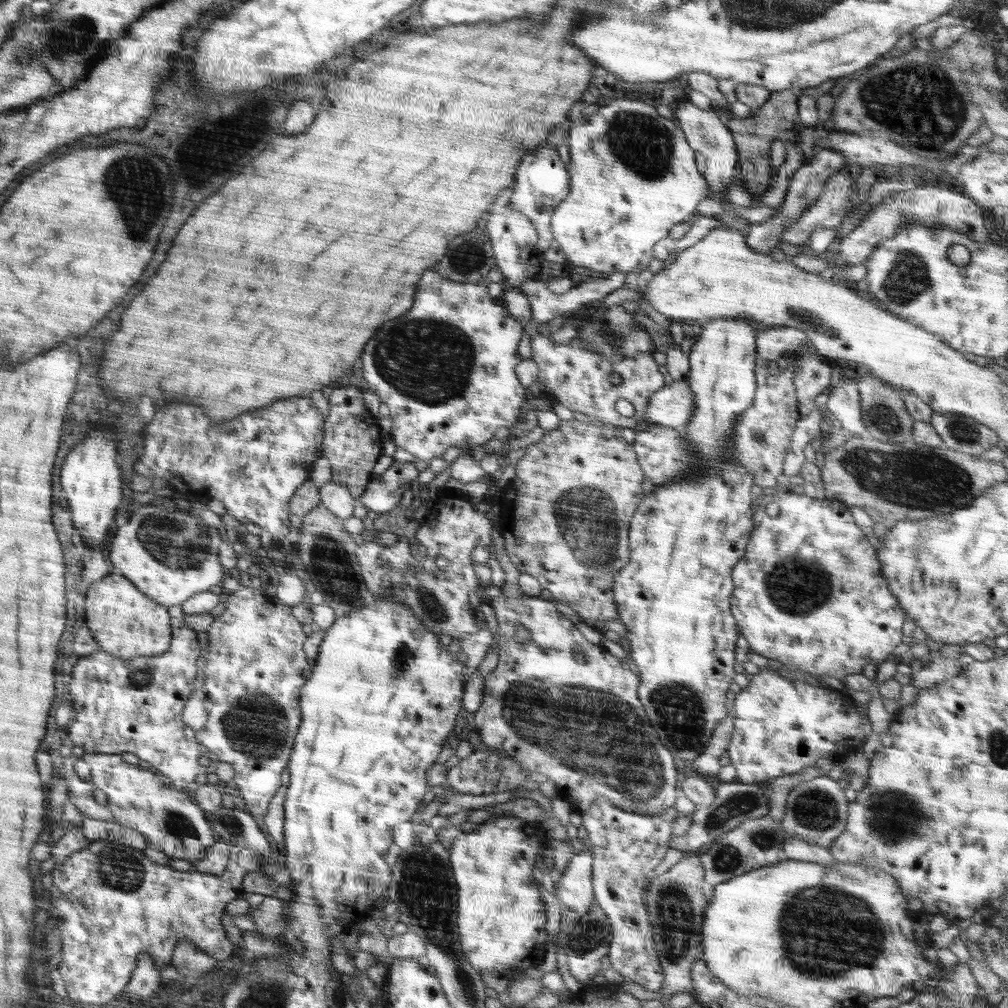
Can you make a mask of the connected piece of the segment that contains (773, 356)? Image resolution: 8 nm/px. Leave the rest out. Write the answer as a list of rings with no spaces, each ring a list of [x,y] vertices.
[[[770,327],[756,335],[757,366],[766,367],[770,360],[778,360],[786,352],[808,349],[810,338],[803,330],[792,327]]]

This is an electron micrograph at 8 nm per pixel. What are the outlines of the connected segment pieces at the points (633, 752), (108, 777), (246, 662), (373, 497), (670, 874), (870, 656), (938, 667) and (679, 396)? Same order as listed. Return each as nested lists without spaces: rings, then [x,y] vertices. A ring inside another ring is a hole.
[[[546,594],[521,598],[502,595],[489,603],[498,621],[496,642],[500,660],[496,669],[486,676],[486,691],[475,713],[473,728],[486,746],[504,751],[533,775],[544,774],[552,782],[566,780],[566,789],[576,792],[574,812],[583,813],[597,798],[604,797],[626,812],[659,815],[675,804],[684,770],[652,729],[638,699],[640,676],[630,660],[617,658],[600,644],[587,641],[576,625],[556,609],[555,603]],[[518,624],[529,630],[530,641],[516,641]]]
[[[84,752],[82,758],[74,755],[66,757],[62,779],[69,787],[67,800],[76,805],[84,818],[106,820],[137,830],[150,848],[164,852],[170,859],[198,862],[216,842],[217,837],[208,824],[206,813],[192,802],[191,794],[186,788],[177,790],[160,774],[139,765],[128,764],[121,755]],[[77,760],[84,760],[91,766],[90,780],[82,780],[74,771]],[[96,790],[104,792],[106,804],[99,804],[95,800]]]
[[[246,583],[243,588],[236,590],[229,595],[226,603],[226,609],[222,612],[222,615],[216,617],[214,622],[208,628],[208,647],[204,651],[208,652],[206,656],[206,662],[204,664],[204,684],[200,688],[195,688],[192,692],[192,696],[186,701],[184,705],[184,712],[181,713],[182,721],[186,728],[189,729],[191,736],[193,736],[202,746],[208,748],[208,750],[215,752],[218,755],[219,762],[231,763],[234,769],[233,781],[238,785],[241,796],[245,800],[245,810],[255,819],[263,819],[268,812],[268,806],[270,800],[274,797],[274,794],[278,791],[278,788],[282,786],[280,776],[284,772],[290,760],[290,754],[292,754],[294,740],[298,728],[301,724],[301,709],[299,705],[302,686],[308,681],[310,674],[313,670],[314,663],[310,665],[306,659],[303,646],[304,641],[307,639],[306,633],[302,631],[302,623],[300,623],[294,615],[292,615],[292,609],[284,603],[278,602],[276,598],[266,595],[264,591],[254,589],[249,586],[246,587]]]
[[[395,461],[378,478],[370,478],[366,490],[357,501],[377,513],[390,512],[402,500],[402,494],[410,490],[412,480],[418,478],[414,463]]]
[[[699,853],[688,854],[666,872],[656,874],[650,880],[647,909],[653,926],[655,950],[664,971],[664,984],[658,991],[646,990],[641,984],[632,981],[620,982],[619,988],[639,1000],[666,1000],[671,994],[678,995],[680,992],[694,996],[691,967],[702,950],[702,920],[710,898],[704,883],[704,871]]]
[[[782,489],[776,494],[765,497],[765,502],[772,502],[778,506],[778,515],[769,516],[763,505],[758,506],[753,513],[755,528],[750,533],[750,540],[746,545],[744,556],[732,569],[734,590],[732,591],[731,613],[735,618],[737,627],[742,636],[747,640],[750,649],[760,656],[766,657],[778,669],[782,669],[790,675],[801,676],[809,672],[812,676],[829,676],[842,681],[851,675],[863,673],[868,665],[878,666],[893,654],[898,644],[902,643],[902,626],[904,626],[904,609],[900,608],[898,599],[894,597],[888,581],[882,576],[882,565],[876,556],[876,548],[870,544],[860,526],[854,523],[850,507],[836,499],[815,499],[806,494],[797,494],[792,489]]]
[[[934,658],[928,665],[923,666],[920,672],[912,676],[911,685],[920,689],[930,689],[944,680],[956,677],[962,673],[962,668],[956,659]]]
[[[686,380],[668,381],[650,396],[642,424],[645,427],[656,424],[680,428],[687,424],[696,409],[690,383]]]

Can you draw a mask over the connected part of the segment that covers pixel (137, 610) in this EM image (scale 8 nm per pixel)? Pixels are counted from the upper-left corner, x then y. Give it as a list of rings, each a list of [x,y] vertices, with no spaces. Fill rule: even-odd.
[[[111,573],[88,585],[83,593],[82,610],[87,627],[100,645],[100,650],[110,653],[111,656],[124,660],[136,656],[152,657],[166,652],[169,648],[172,629],[170,629],[171,617],[168,614],[168,607],[152,600],[122,574]]]

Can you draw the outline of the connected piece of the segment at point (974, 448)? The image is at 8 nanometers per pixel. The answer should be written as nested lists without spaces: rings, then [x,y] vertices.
[[[934,412],[929,423],[940,435],[943,444],[956,452],[976,457],[994,446],[1001,446],[998,435],[972,417]]]

